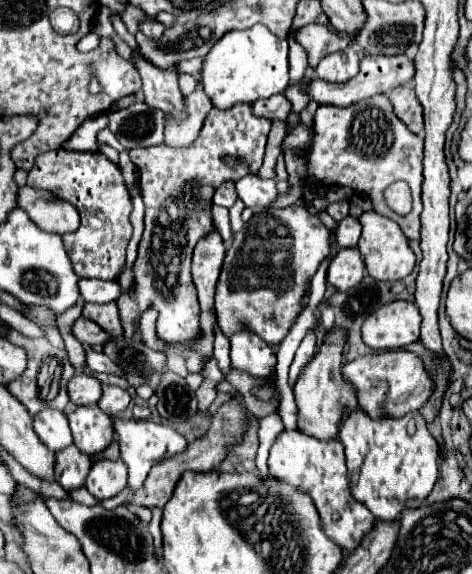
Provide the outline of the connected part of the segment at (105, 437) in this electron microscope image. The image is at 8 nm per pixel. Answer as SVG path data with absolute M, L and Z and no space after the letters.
M76 407L68 413L70 429L74 435L74 445L86 453L102 453L114 441L114 425L108 415L94 407Z

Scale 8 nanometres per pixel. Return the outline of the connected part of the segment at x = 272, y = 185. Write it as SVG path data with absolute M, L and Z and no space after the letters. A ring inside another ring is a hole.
M242 177L236 183L236 191L246 207L270 207L270 203L274 203L278 197L276 183L282 179L286 177L272 177L272 179Z

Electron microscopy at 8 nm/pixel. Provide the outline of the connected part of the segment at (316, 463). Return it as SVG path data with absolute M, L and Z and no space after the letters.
M298 429L282 431L270 449L268 467L272 477L302 487L312 497L320 513L324 533L342 549L354 551L360 545L362 537L372 529L374 515L368 511L368 507L364 507L364 503L356 501L350 493L346 463L344 463L344 447L340 443L340 437L322 441L308 437Z

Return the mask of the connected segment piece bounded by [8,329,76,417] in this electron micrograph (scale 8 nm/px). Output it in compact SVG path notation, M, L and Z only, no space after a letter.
M10 331L8 333L8 341L12 341L14 345L20 345L28 351L28 369L22 373L20 379L12 381L8 385L8 391L28 409L28 413L34 417L36 413L44 411L44 409L66 409L68 407L68 393L66 393L66 383L72 379L72 375L76 373L72 369L72 365L68 363L66 351L64 349L56 349L52 347L46 339L28 339L26 335L20 335L18 331Z

